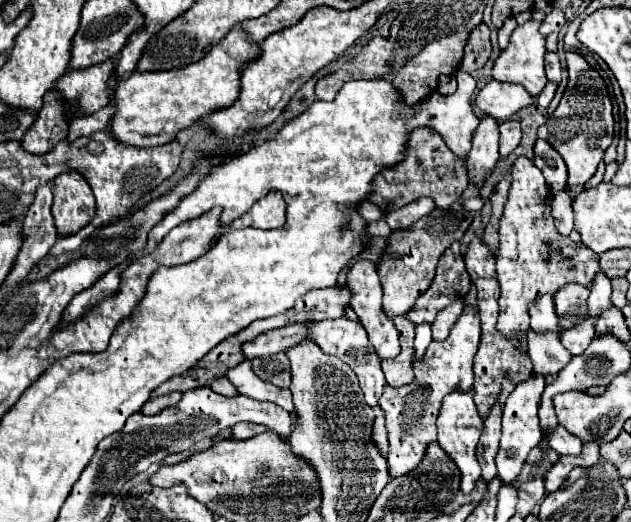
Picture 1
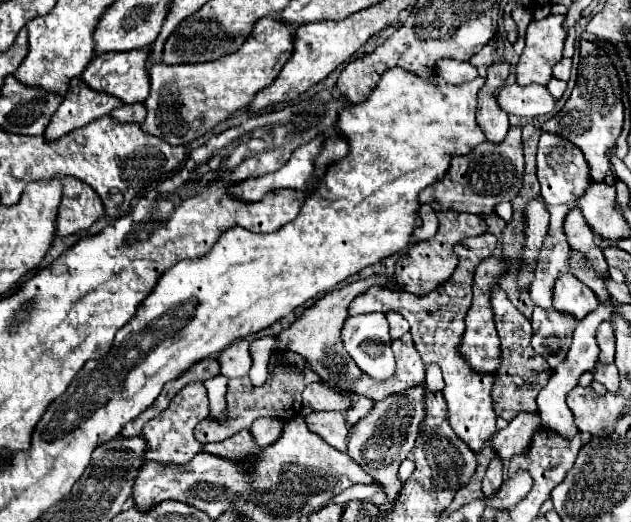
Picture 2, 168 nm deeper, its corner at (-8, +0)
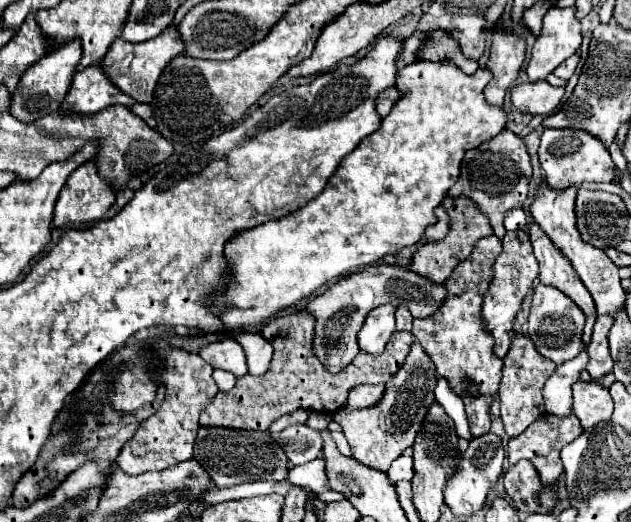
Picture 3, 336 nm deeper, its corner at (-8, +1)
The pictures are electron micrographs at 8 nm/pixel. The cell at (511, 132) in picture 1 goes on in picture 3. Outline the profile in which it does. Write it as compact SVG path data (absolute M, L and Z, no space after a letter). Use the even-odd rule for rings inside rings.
M503 130L493 140L483 142L481 146L465 152L459 180L447 192L447 198L459 198L459 196L471 198L477 210L489 218L493 234L503 238L505 236L503 216L509 208L523 206L527 198L529 180L531 180L531 162L529 162L529 154L525 150L523 138L519 138L511 130Z

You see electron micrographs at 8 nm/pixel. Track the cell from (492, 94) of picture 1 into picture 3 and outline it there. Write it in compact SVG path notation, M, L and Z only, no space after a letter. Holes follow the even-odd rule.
M541 80L535 84L517 84L511 90L511 102L519 112L527 114L539 114L539 116L549 116L557 110L561 98L563 98L563 88L555 88L549 82Z

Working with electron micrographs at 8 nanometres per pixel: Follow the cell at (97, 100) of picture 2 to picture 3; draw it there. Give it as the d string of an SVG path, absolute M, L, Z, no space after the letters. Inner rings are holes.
M99 62L77 72L73 76L73 84L69 88L69 94L65 96L61 104L63 114L81 114L81 116L91 116L97 114L109 106L127 106L131 108L135 104L133 98L127 94L121 94L107 78L101 74Z

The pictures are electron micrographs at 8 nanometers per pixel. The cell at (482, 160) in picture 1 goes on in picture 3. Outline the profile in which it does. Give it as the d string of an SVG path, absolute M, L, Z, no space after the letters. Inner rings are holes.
M499 26L487 62L487 70L493 74L493 80L485 86L485 100L491 106L499 108L503 106L505 92L515 82L523 60L525 60L525 42Z

